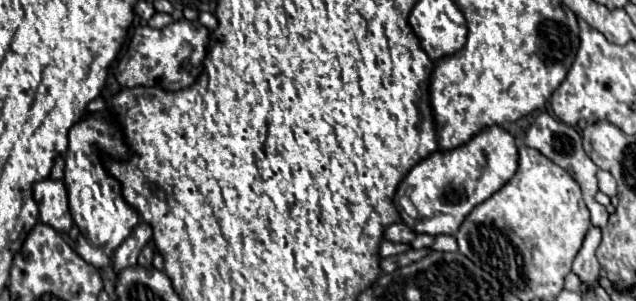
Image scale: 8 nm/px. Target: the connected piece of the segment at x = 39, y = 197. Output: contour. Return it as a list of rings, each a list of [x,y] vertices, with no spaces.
[[[42,180],[34,186],[34,198],[38,202],[40,220],[58,232],[70,232],[72,216],[68,210],[66,186],[60,180]]]

